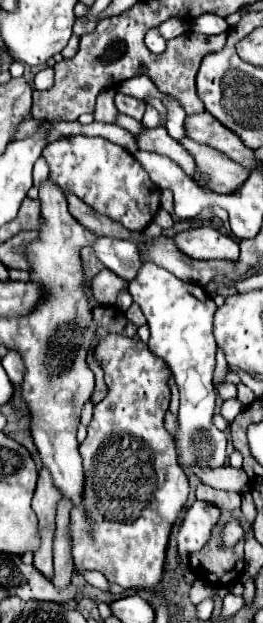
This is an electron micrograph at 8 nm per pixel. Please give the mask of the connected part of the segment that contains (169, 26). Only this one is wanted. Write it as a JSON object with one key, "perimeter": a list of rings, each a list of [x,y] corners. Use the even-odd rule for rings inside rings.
{"perimeter":[[[171,18],[171,20],[163,22],[161,26],[157,26],[157,30],[159,30],[159,34],[161,34],[165,40],[169,40],[169,38],[175,38],[175,36],[179,36],[181,32],[185,32],[185,30],[187,30],[187,22],[177,20],[177,18]]]}

